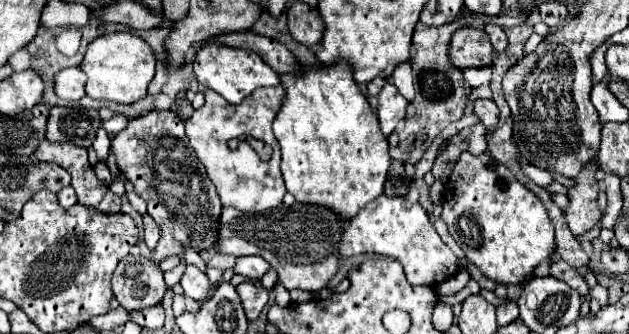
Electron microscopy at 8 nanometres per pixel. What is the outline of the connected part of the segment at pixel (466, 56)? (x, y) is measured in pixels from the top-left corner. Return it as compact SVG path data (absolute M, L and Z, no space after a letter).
M460 28L452 36L450 60L456 68L482 68L492 64L492 42L482 28Z

